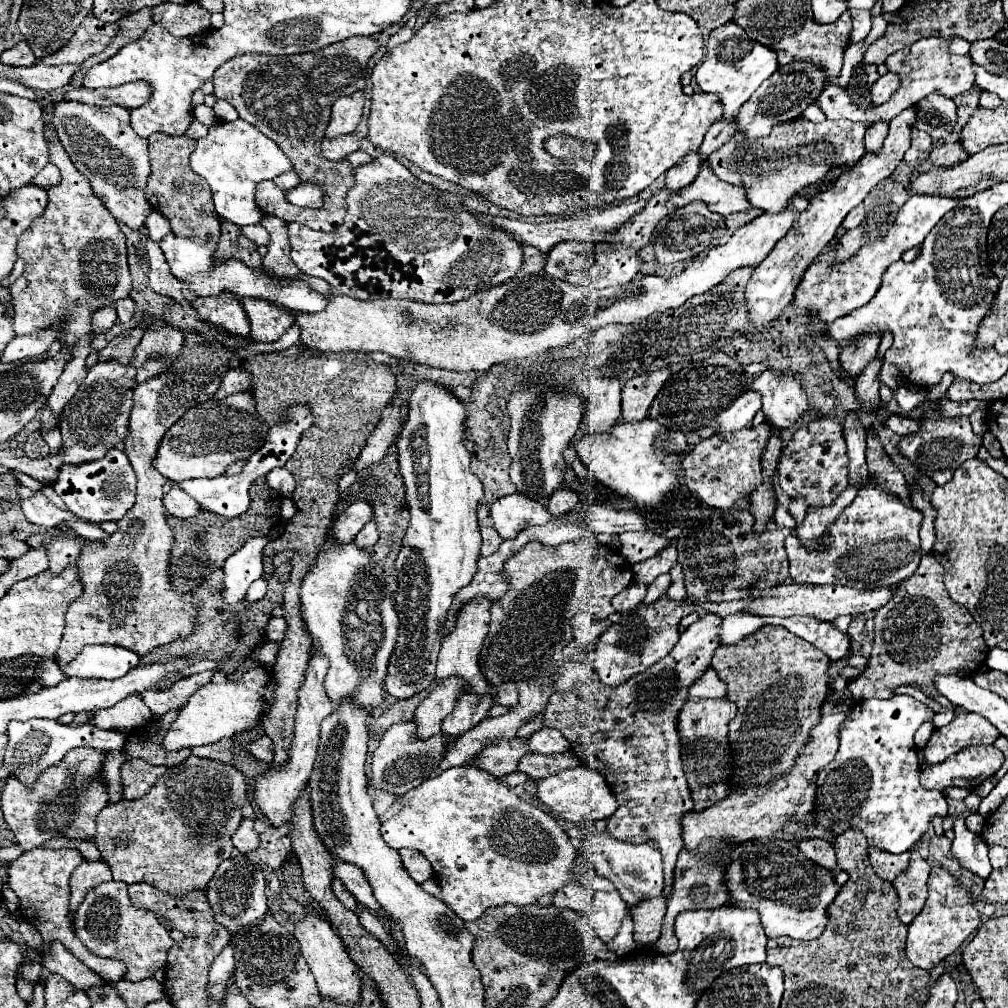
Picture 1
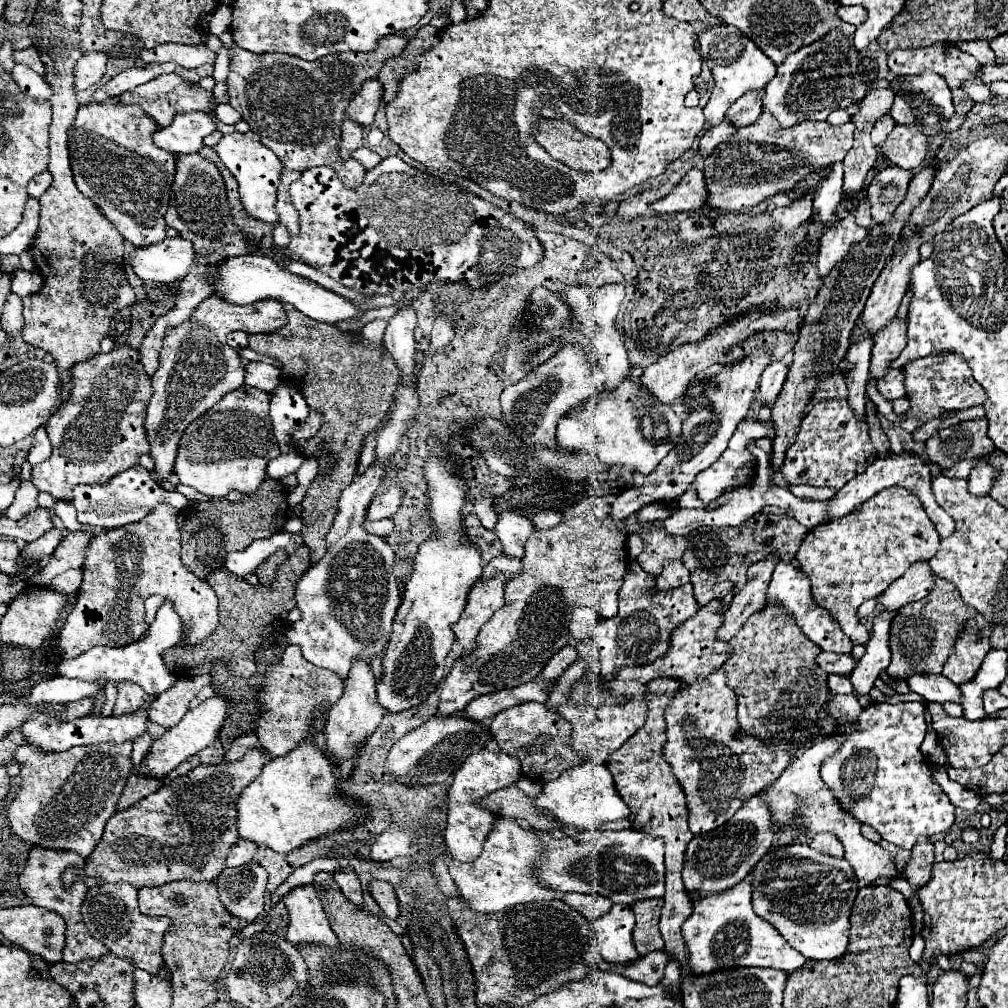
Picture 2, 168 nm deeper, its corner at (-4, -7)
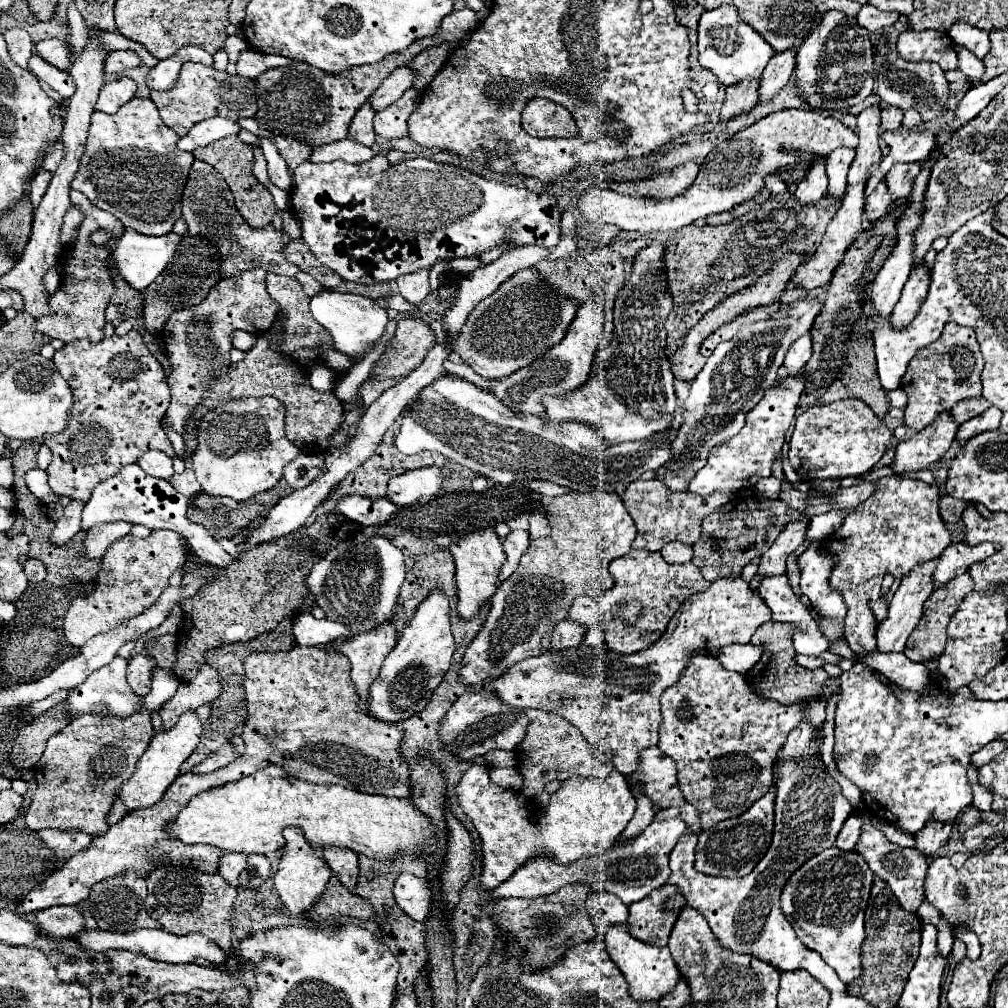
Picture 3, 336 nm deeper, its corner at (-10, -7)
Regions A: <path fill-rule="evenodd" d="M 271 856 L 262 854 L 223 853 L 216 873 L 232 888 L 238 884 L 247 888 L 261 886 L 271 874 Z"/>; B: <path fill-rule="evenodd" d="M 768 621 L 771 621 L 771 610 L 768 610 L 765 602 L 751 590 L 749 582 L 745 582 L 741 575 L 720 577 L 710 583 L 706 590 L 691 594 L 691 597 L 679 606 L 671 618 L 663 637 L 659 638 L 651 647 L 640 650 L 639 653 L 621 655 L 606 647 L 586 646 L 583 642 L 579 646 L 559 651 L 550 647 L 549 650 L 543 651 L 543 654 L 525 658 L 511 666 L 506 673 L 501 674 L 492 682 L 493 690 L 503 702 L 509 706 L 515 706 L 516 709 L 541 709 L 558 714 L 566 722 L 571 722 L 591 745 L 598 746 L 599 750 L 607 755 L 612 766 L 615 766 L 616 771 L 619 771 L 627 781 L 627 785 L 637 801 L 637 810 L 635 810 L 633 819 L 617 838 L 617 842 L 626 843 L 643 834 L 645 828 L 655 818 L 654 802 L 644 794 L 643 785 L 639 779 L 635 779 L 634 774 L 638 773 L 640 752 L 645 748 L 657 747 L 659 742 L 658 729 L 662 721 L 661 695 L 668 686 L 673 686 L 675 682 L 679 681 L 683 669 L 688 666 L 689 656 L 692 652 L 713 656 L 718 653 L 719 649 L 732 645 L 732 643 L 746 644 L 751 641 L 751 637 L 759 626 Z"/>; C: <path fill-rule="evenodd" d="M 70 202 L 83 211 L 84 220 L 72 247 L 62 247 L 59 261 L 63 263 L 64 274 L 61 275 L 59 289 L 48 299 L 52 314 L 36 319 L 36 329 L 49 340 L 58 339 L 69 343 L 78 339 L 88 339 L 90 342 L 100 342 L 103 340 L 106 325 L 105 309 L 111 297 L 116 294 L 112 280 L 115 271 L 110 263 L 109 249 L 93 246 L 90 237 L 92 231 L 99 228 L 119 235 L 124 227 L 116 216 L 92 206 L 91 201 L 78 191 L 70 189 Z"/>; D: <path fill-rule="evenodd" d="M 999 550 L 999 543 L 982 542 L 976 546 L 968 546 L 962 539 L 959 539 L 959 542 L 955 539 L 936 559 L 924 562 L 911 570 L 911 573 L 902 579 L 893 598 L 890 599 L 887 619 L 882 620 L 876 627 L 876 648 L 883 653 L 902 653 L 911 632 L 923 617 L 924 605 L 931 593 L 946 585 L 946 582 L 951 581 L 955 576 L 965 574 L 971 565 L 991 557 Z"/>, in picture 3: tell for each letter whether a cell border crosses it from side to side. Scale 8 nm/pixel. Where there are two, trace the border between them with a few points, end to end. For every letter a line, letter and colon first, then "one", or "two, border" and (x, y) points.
A: two, border (247, 855), (246, 863), (237, 878), (238, 883)
B: one
C: one
D: two, border (936, 559), (931, 579), (936, 588)

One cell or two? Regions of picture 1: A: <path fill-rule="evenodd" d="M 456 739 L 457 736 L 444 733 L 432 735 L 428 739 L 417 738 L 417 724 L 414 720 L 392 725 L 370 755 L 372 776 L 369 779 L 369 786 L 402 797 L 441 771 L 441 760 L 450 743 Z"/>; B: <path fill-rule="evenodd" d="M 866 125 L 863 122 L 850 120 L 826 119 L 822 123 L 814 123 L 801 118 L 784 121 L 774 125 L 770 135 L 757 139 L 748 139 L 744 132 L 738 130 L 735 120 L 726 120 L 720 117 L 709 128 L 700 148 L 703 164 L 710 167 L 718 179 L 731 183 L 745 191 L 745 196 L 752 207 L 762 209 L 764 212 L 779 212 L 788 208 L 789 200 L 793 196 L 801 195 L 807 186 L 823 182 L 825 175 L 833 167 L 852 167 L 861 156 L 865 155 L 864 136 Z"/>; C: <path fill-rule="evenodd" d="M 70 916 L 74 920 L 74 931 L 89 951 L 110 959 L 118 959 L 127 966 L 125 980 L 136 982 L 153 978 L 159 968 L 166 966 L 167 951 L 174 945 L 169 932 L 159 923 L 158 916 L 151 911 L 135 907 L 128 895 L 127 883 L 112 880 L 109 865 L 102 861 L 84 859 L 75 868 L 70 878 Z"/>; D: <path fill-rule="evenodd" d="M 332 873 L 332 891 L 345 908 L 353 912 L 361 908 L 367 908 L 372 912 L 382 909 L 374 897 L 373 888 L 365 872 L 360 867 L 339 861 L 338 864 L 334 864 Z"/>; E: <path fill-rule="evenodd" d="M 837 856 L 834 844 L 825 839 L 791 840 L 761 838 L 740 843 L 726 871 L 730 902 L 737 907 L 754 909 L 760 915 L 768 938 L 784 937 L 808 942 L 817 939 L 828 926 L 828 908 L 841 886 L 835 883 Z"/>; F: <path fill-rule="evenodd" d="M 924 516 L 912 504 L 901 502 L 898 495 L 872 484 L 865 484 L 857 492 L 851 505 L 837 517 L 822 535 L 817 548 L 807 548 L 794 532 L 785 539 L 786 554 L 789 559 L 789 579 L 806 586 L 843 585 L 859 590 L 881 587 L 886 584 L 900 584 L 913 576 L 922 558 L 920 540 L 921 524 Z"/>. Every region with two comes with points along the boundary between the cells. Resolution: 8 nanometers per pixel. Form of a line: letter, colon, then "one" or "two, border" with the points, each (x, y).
A: one
B: two, border (738, 131), (719, 146), (707, 158), (705, 163)
C: two, border (111, 880), (103, 881), (93, 886), (80, 901), (73, 918)
D: two, border (334, 878), (337, 878), (344, 885), (361, 907)
E: two, border (798, 841), (797, 846), (802, 853), (821, 866), (831, 867), (835, 870)
F: one

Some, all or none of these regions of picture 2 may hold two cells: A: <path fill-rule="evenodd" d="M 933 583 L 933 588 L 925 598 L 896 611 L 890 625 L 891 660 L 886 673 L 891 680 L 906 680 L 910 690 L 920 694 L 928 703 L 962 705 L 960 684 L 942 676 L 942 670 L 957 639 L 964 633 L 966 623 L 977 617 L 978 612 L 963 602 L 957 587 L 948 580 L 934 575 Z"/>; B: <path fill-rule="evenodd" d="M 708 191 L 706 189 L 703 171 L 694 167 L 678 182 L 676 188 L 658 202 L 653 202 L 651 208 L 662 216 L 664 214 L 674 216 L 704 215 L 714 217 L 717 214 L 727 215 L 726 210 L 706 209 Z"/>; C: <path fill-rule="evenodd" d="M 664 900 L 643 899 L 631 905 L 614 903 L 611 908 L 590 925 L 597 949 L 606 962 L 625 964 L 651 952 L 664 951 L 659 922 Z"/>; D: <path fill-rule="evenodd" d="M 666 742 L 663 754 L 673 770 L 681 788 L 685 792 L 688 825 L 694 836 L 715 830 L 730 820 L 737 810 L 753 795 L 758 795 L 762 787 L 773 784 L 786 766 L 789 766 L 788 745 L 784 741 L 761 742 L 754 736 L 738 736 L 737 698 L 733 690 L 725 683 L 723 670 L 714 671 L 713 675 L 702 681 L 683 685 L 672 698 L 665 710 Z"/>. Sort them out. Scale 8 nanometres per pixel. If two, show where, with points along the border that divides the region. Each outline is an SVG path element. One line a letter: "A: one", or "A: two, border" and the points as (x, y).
A: two, border (941, 675), (914, 673), (905, 679)
B: one
C: two, border (630, 905), (635, 921), (631, 929), (631, 939), (634, 948), (640, 955)
D: one

